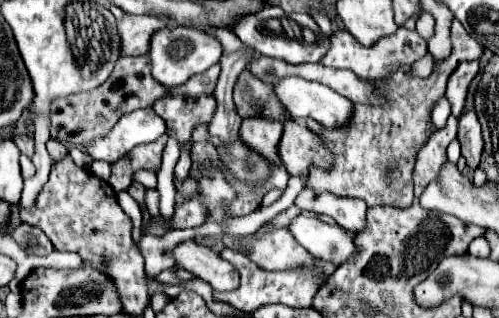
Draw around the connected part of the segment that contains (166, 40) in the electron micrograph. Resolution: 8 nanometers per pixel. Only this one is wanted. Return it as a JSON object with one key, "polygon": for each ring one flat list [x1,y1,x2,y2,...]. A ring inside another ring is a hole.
{"polygon":[[165,27,153,35,149,57,153,61,153,77,165,87,175,87,183,85,189,77,203,73,211,65,219,63,221,53,223,47,219,47,219,41,211,39,209,35,203,35,203,31,195,31,191,27]]}

